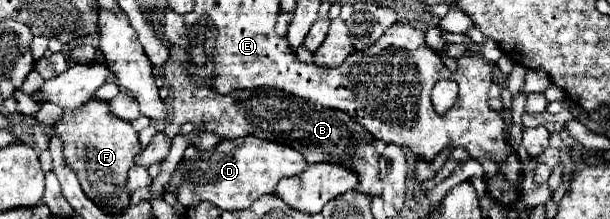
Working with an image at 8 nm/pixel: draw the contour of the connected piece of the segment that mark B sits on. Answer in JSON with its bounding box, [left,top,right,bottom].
[163,43,379,195]

